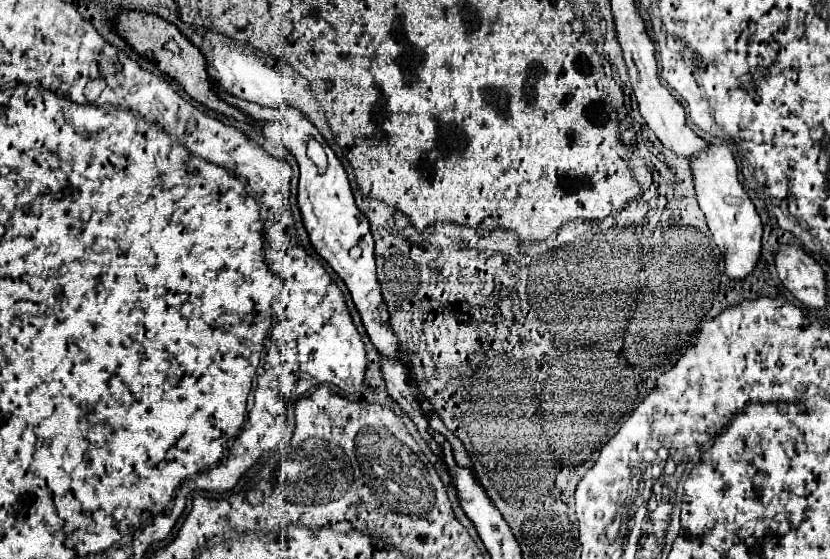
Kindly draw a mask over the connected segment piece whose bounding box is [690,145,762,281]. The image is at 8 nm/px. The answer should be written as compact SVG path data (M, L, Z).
M710 145L706 153L700 153L690 163L696 183L698 205L706 215L710 233L724 255L726 275L732 281L744 281L756 267L762 255L762 221L756 213L750 197L738 181L738 169L734 157L726 145Z

